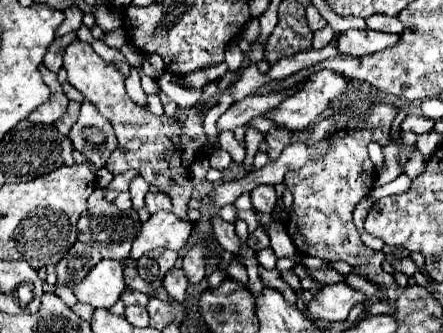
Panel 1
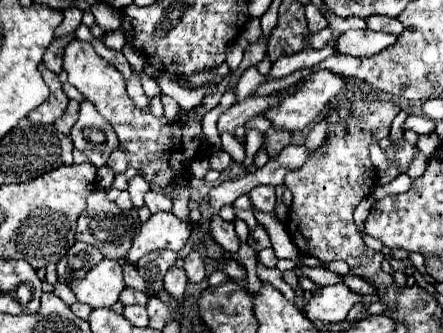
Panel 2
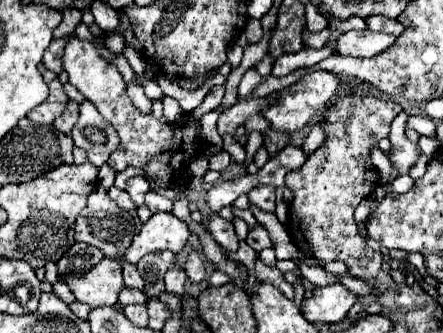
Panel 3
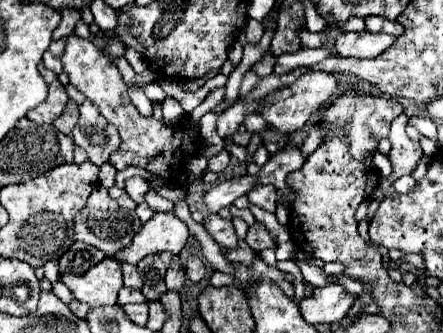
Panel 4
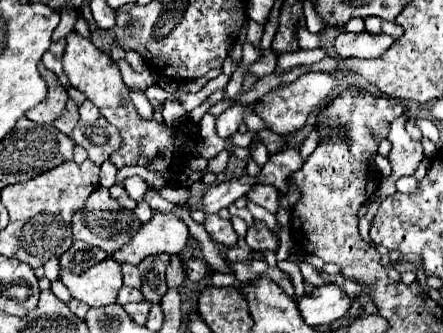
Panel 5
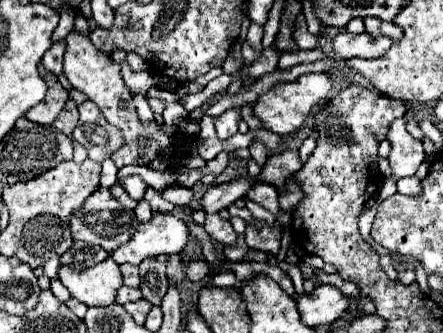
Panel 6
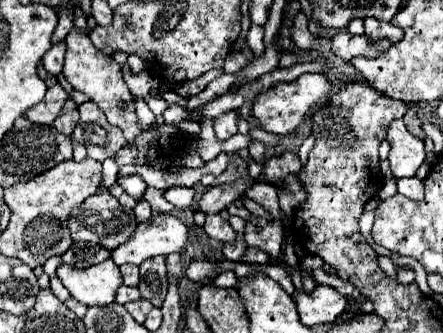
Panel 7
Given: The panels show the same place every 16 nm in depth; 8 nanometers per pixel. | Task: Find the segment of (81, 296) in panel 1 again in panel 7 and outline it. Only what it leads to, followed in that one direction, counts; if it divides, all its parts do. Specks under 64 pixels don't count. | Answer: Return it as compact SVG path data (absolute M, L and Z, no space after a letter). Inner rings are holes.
M110 258L82 270L60 264L56 276L68 288L68 292L86 306L112 304L116 298L116 290L122 284L120 270Z

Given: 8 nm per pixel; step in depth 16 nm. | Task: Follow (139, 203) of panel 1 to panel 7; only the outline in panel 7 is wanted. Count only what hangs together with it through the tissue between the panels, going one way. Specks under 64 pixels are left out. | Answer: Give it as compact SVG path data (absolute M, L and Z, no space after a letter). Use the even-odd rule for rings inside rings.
M138 174L120 176L120 178L118 178L118 184L120 184L130 196L134 196L136 200L140 200L142 194L144 194L144 190L146 190L146 182L144 182Z

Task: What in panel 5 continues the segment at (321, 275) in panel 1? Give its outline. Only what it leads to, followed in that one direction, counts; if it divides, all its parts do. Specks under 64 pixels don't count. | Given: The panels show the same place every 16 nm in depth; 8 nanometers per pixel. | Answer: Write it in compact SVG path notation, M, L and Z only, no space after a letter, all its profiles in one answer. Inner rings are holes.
M298 261L297 264L305 281L312 283L315 287L326 284L324 280L322 280L322 276L320 276L320 274L322 274L322 270L317 269L305 261Z

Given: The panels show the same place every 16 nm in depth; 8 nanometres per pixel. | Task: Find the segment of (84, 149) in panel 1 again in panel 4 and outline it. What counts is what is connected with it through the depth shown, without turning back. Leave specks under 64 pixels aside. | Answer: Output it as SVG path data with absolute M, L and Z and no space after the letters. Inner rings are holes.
M86 100L80 106L80 120L72 130L72 140L88 152L88 158L102 166L114 150L120 146L118 130L98 112L98 108Z

